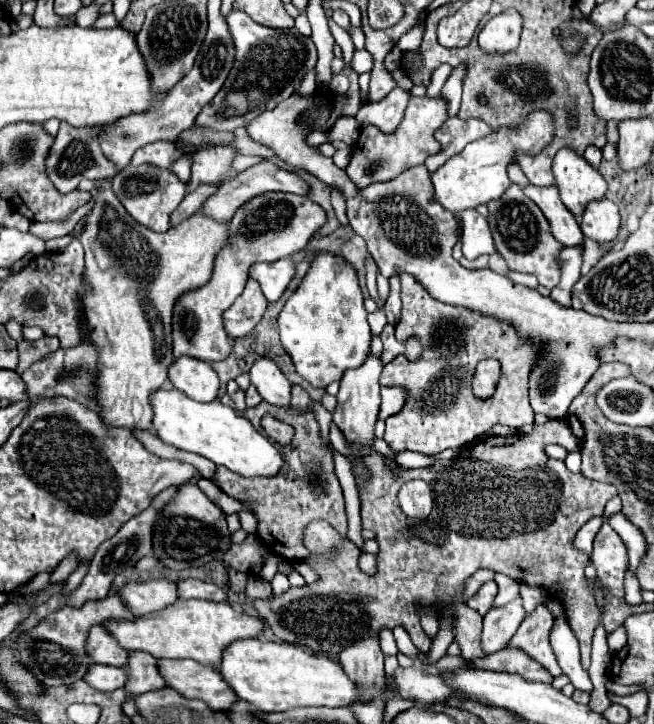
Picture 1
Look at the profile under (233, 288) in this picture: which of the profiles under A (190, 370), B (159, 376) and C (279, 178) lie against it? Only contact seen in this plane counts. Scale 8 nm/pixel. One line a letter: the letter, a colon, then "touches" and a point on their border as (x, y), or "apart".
A: touches (193, 357)
B: touches (194, 289)
C: touches (265, 193)

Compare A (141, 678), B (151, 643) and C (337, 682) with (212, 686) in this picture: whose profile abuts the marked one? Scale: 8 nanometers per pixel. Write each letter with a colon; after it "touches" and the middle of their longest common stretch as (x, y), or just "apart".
A: touches (160, 673)
B: touches (189, 658)
C: touches (227, 684)

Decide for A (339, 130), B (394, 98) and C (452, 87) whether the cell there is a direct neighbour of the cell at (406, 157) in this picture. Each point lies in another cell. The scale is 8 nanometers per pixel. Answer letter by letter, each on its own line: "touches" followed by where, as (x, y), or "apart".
A: touches (357, 135)
B: touches (385, 131)
C: touches (447, 104)

